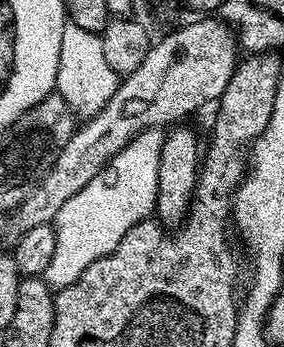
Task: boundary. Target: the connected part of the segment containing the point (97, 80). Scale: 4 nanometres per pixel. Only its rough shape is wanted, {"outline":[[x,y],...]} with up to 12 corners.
{"outline":[[66,23],[56,95],[94,116],[119,75],[100,35]]}

